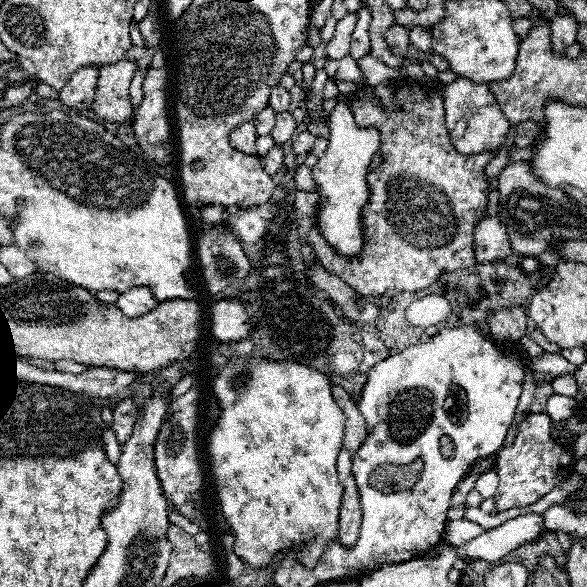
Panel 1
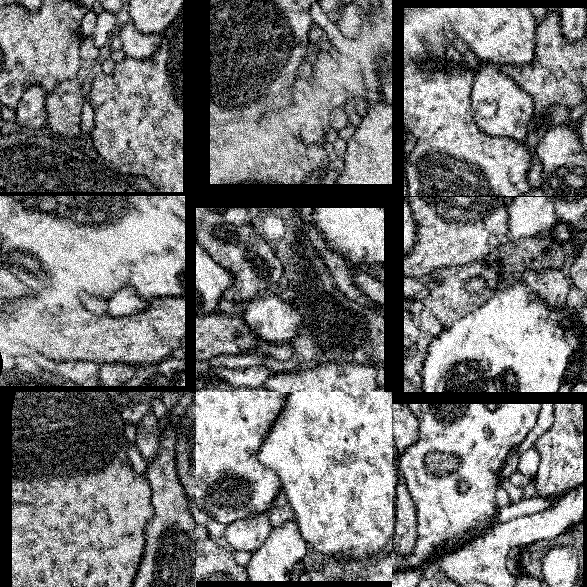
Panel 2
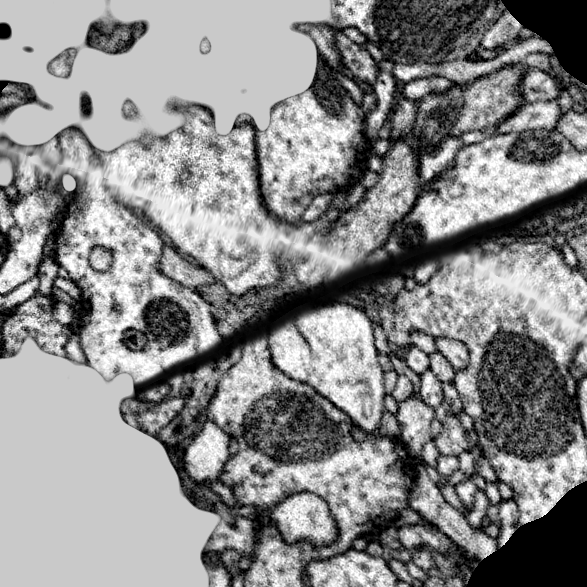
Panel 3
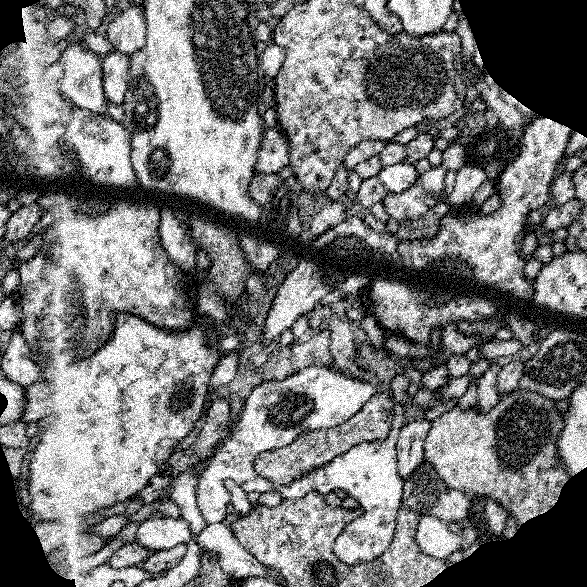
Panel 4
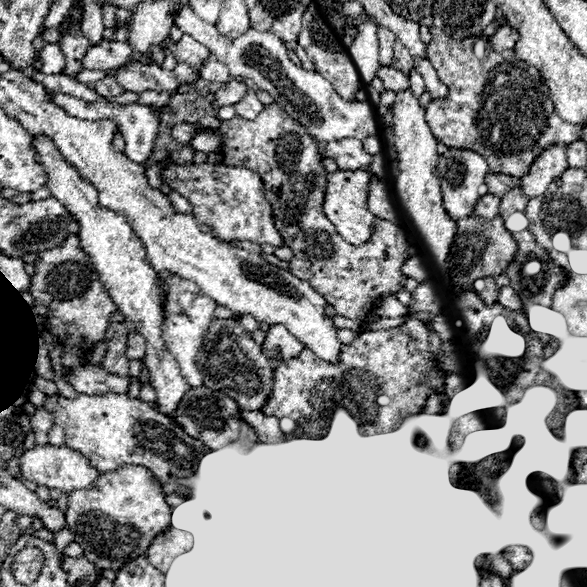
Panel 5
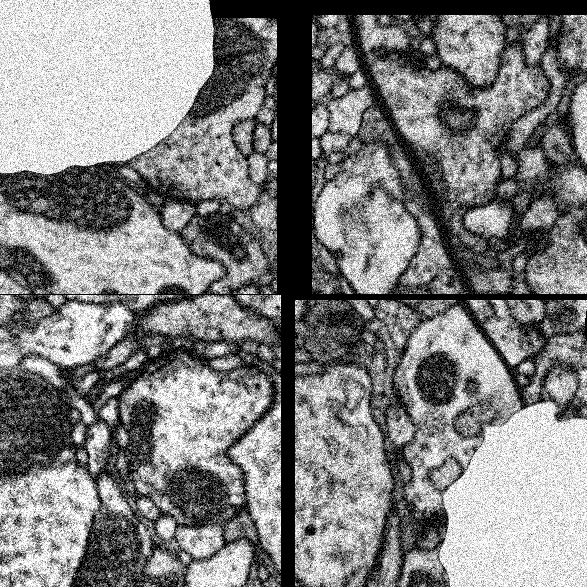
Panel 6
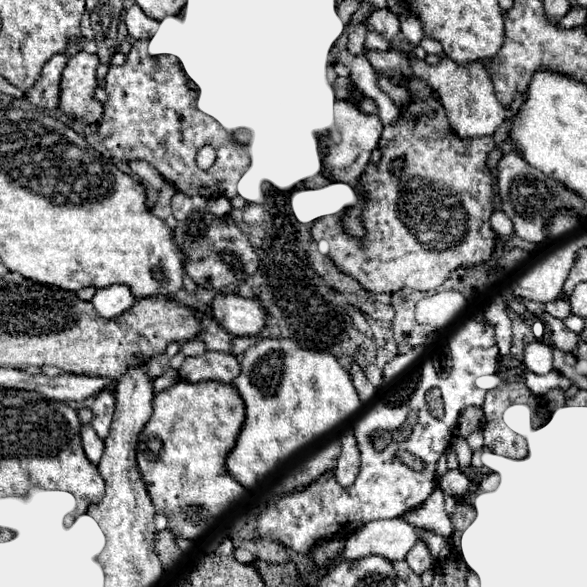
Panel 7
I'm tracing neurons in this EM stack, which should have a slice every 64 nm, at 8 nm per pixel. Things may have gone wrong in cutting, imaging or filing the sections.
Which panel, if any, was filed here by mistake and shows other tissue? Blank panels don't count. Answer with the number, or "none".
5

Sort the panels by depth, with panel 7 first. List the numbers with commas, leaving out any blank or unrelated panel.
7, 1, 2, 3, 6, 4

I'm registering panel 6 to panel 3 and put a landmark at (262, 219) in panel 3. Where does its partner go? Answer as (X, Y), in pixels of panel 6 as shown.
(271, 390)

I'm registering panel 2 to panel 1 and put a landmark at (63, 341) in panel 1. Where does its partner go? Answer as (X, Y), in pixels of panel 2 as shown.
(61, 346)

